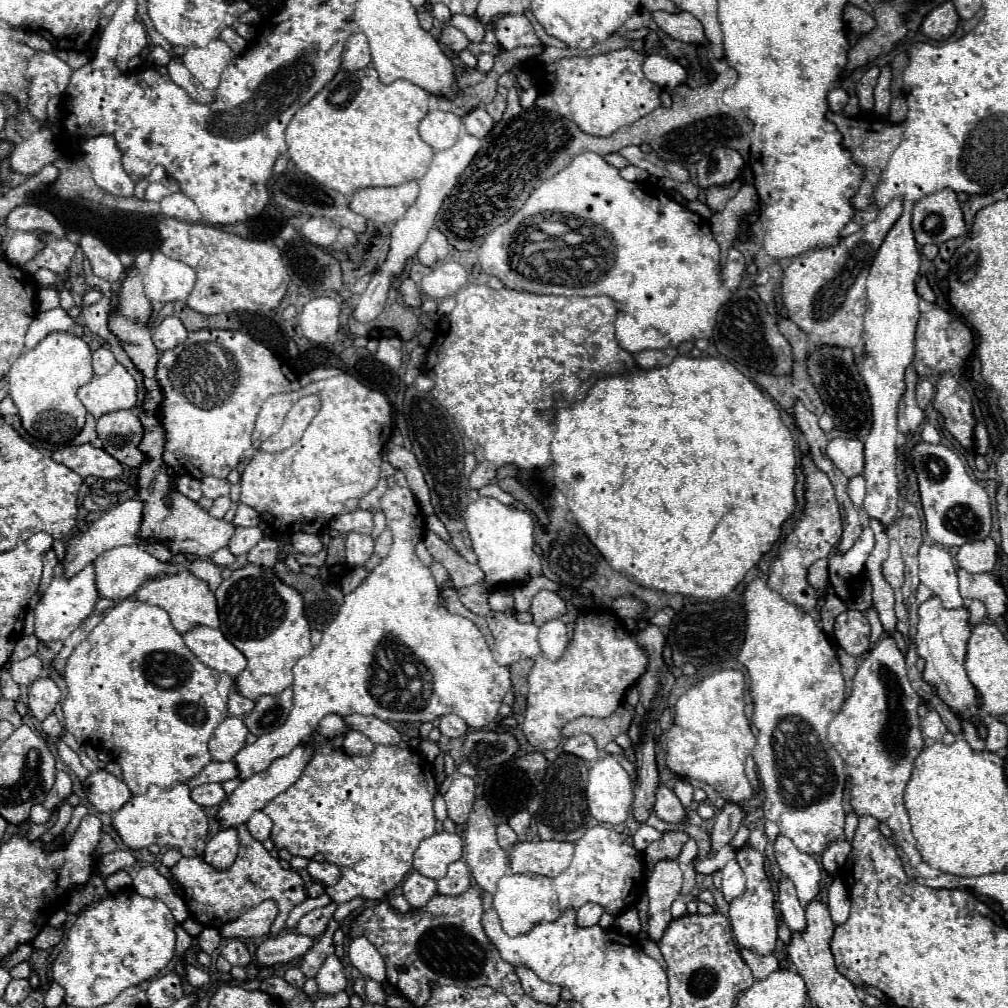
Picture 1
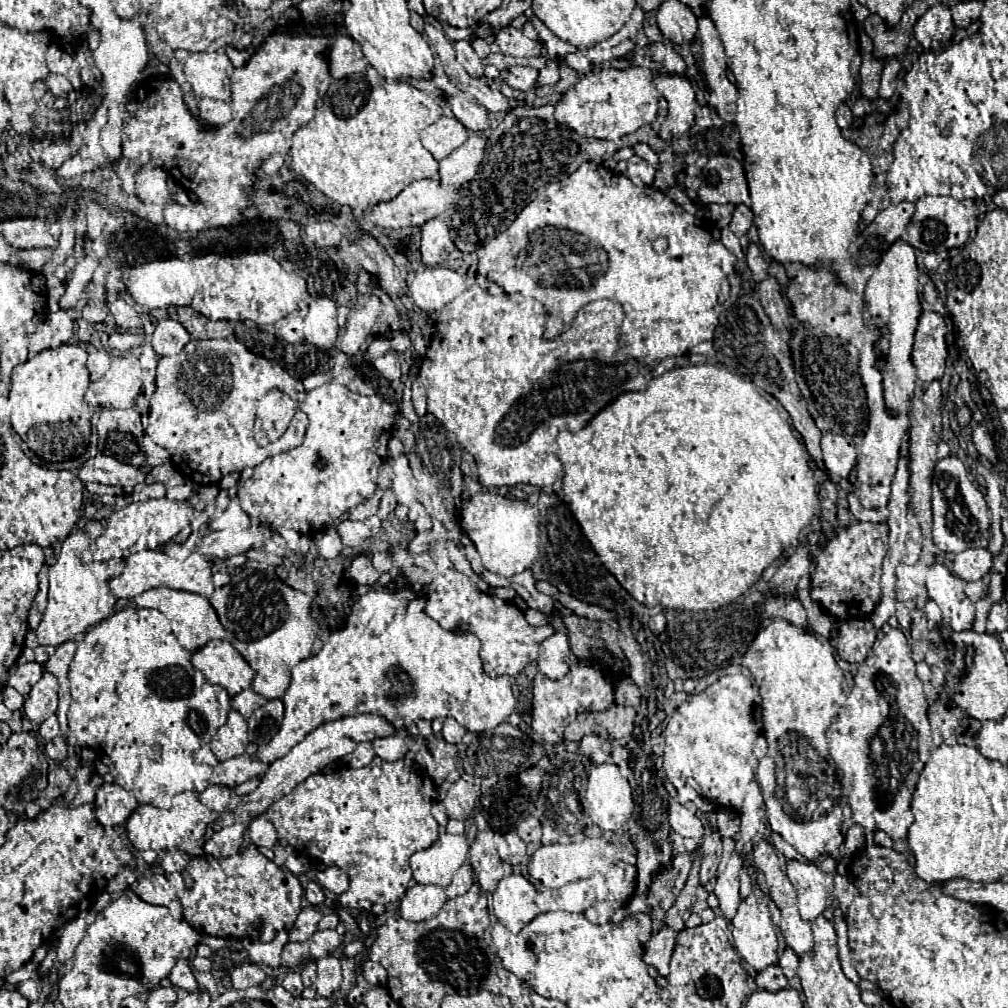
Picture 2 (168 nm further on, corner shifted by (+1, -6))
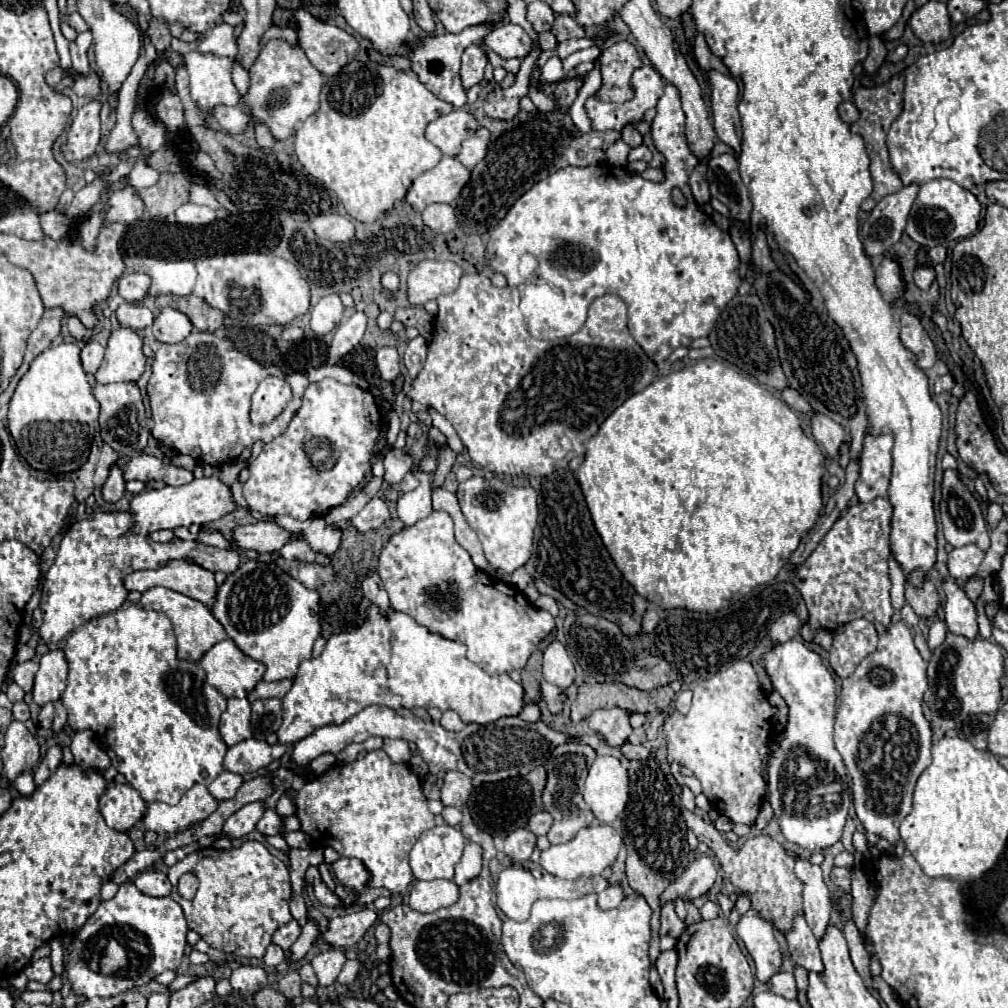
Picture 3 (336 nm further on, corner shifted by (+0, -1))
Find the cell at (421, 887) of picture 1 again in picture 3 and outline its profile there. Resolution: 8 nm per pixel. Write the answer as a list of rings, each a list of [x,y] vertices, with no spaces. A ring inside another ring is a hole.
[[[415,880],[409,892],[409,906],[417,912],[435,912],[455,904],[459,888],[451,880]]]

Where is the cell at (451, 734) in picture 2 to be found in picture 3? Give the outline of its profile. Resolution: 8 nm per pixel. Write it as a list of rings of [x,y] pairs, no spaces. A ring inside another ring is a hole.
[[[447,710],[447,712],[443,712],[443,718],[441,718],[441,726],[443,728],[447,728],[449,732],[459,732],[465,724],[461,722],[461,718],[453,712],[453,710]]]

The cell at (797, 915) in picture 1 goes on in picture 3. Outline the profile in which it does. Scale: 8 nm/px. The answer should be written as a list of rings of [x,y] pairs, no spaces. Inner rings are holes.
[[[803,914],[795,916],[793,928],[791,928],[791,932],[785,934],[785,938],[787,938],[793,962],[797,962],[799,966],[803,966],[805,970],[823,972],[823,964],[821,964],[821,954],[819,954],[819,948],[817,948],[817,940],[815,940],[811,928],[807,926]]]

